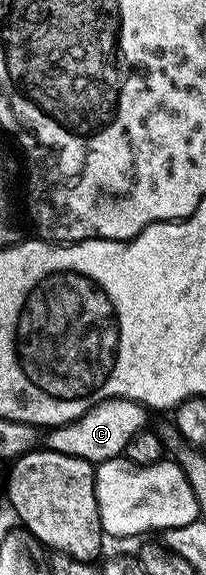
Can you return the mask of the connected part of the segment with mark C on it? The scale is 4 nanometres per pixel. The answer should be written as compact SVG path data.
M111 397L95 405L75 421L52 428L45 443L49 449L59 454L73 455L96 465L122 454L125 443L146 426L145 415L146 408L138 402Z

